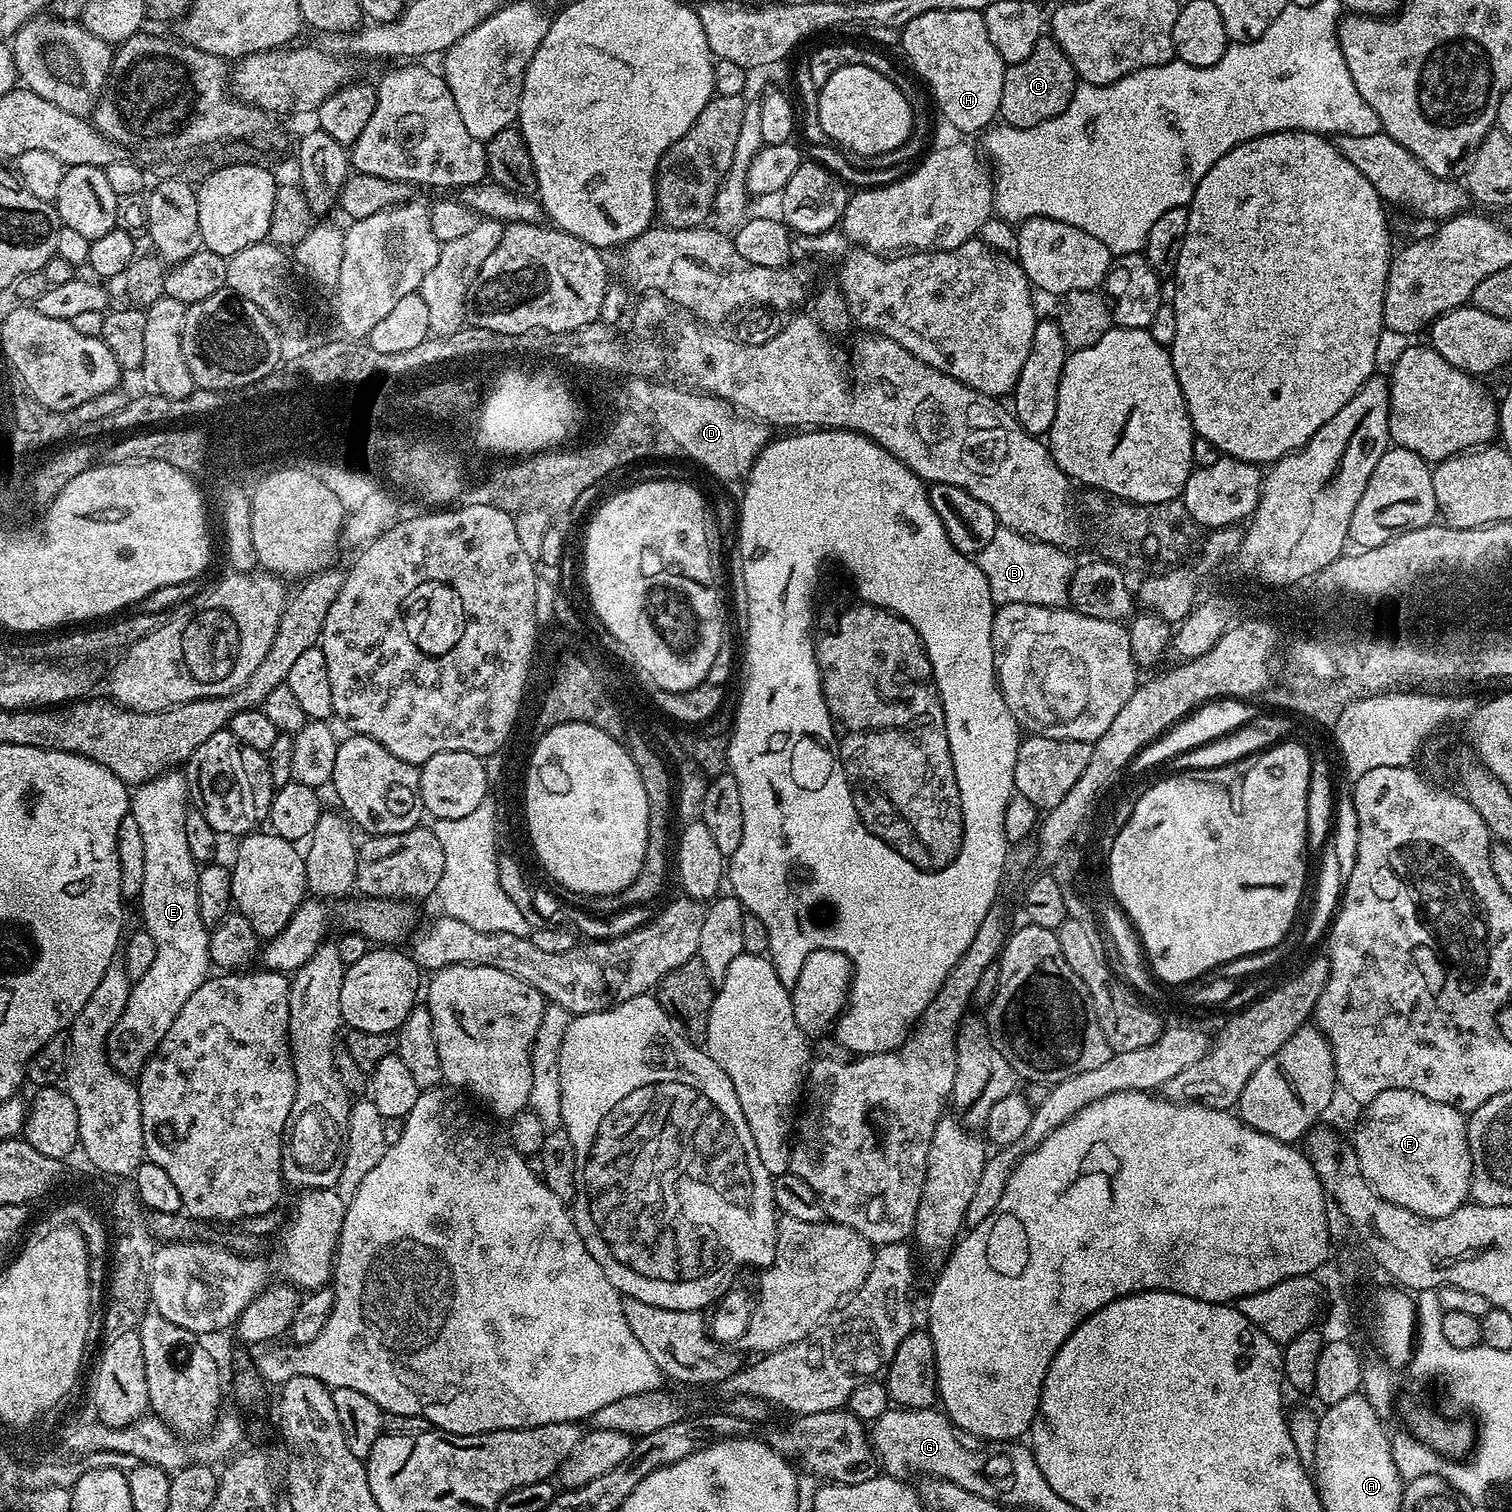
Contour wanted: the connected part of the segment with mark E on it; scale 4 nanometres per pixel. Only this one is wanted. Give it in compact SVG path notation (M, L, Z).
M180 770L165 771L153 780L148 780L145 784L139 785L130 800L130 814L138 822L138 830L142 830L142 846L146 846L146 878L142 878L142 890L138 897L138 905L140 904L140 912L144 915L143 927L152 935L156 943L156 953L154 954L154 962L150 965L150 970L146 970L146 974L142 974L142 978L133 983L132 993L128 995L128 1001L118 1018L118 1022L114 1022L114 1026L108 1031L108 1058L116 1065L117 1072L121 1072L123 1076L129 1078L139 1077L144 1065L155 1056L156 1047L162 1042L162 1038L166 1038L166 1030L170 1030L174 1018L178 1018L178 1010L182 1010L182 1006L186 1006L186 998L190 998L190 994L194 994L194 990L198 990L198 986L204 983L206 977L209 975L208 937L210 932L204 923L204 919L200 917L200 911L198 910L198 886L196 885L198 862L192 857L192 851L186 842L186 830L184 829L184 817L186 809L189 807L187 804L188 784L184 781L184 776L180 773Z

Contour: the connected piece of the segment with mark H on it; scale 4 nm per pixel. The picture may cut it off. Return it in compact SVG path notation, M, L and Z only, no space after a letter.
M979 11L924 12L905 23L898 40L904 43L905 54L916 67L915 75L932 87L930 96L935 107L940 107L941 114L958 131L979 133L997 119L1006 65L998 50L994 50Z

